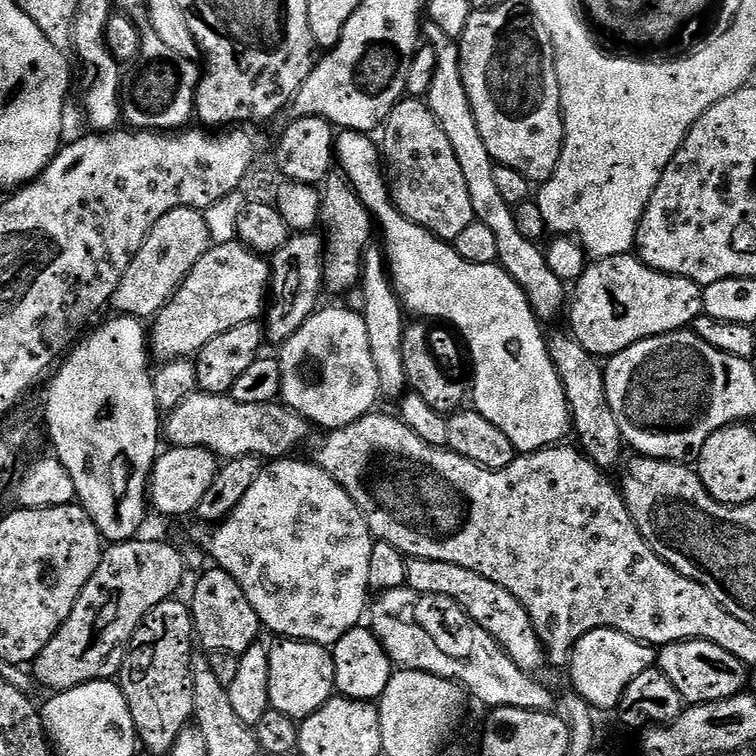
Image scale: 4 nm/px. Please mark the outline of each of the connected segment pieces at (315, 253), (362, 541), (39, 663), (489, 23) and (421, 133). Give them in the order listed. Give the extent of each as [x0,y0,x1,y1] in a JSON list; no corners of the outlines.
[[266,231,326,346],[206,458,374,646],[34,538,186,693],[460,2,564,186],[382,98,476,241]]

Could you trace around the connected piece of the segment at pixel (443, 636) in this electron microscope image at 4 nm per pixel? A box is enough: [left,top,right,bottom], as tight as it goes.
[370,595,557,712]

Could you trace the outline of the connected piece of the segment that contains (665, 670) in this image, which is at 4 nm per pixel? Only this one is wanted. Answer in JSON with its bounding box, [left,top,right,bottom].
[658,640,750,705]

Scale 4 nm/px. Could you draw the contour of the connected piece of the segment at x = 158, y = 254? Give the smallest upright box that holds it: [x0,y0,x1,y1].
[110,208,214,322]

